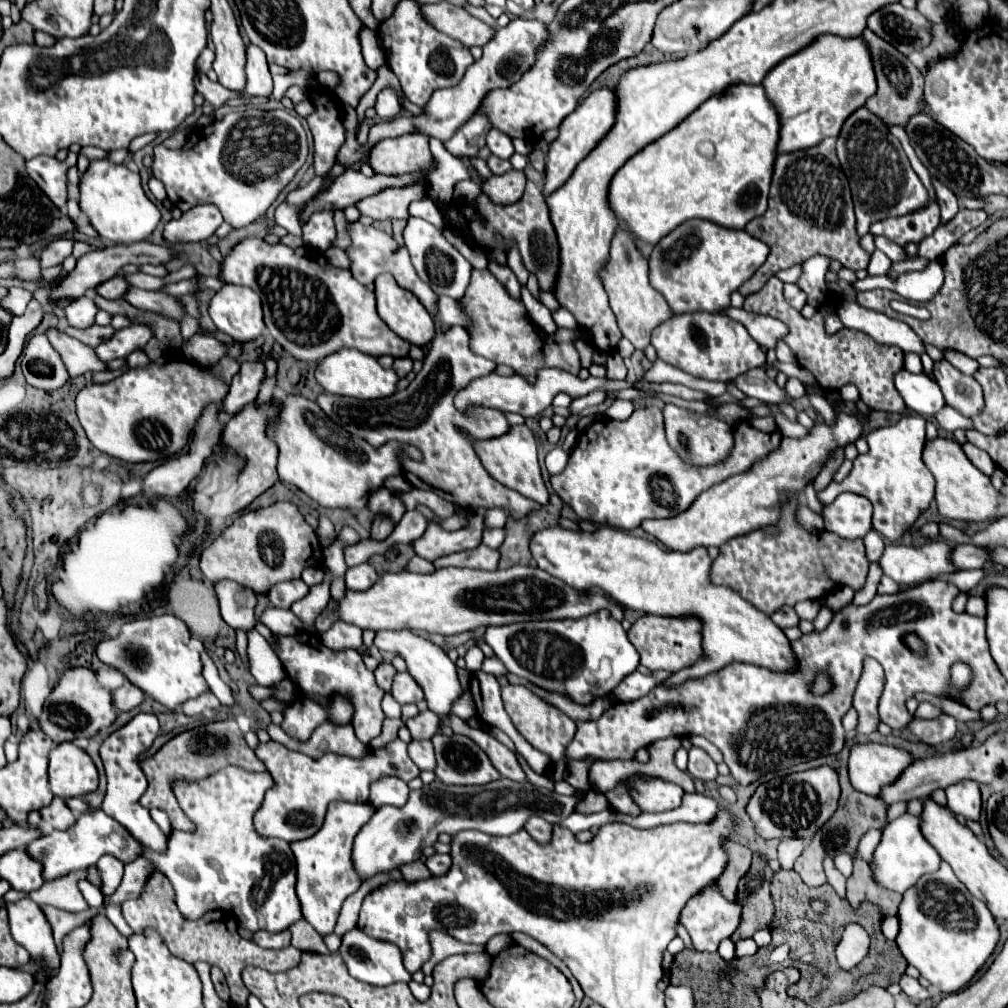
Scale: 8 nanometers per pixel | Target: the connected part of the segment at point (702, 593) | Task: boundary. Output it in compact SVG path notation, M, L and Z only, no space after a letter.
M556 526L534 534L530 552L540 570L562 578L562 582L576 590L596 586L630 610L656 616L698 618L702 622L702 658L694 662L694 666L676 672L664 684L682 684L690 678L704 678L730 662L746 662L776 672L786 672L796 666L788 638L770 616L758 612L748 600L742 600L736 590L718 586L710 580L712 558L702 546L688 552L676 552L610 526L602 526L594 534Z

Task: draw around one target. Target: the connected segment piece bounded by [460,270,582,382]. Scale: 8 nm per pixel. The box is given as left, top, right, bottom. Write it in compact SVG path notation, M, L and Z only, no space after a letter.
M472 270L470 286L460 300L464 312L472 318L470 332L470 350L478 356L494 360L496 364L512 366L520 376L534 382L534 374L540 368L562 368L566 372L580 372L580 356L572 342L578 338L578 332L560 328L556 334L546 334L540 330L526 314L522 302L510 298L506 288L490 274L490 270Z

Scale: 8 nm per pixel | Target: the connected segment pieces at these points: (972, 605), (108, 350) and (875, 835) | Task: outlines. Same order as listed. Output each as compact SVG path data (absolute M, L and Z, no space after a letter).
M968 596L968 604L966 604L966 612L972 616L986 616L986 600L978 598L978 596Z
M132 324L128 328L118 330L110 340L96 346L96 354L98 358L102 358L102 362L110 362L114 358L126 358L132 350L144 348L150 338L154 338L154 334L150 334L150 326Z
M868 830L862 836L862 840L860 840L858 848L856 848L856 856L862 858L866 864L872 864L872 854L874 854L878 842L880 842L880 830Z

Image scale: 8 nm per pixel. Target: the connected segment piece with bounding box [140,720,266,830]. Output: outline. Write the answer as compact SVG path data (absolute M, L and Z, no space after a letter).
M224 720L224 722L212 722L212 724L206 724L206 726L200 726L200 728L194 728L194 730L188 730L188 732L182 732L178 736L174 736L170 742L166 742L152 758L146 758L142 762L142 770L148 778L148 790L142 794L140 798L140 804L148 810L152 808L160 808L164 810L170 820L172 820L172 826L176 830L192 830L192 822L186 818L186 814L180 810L176 798L174 798L174 792L170 788L172 780L174 778L188 778L188 780L200 780L200 778L206 778L214 772L218 772L220 768L224 766L240 766L244 770L252 770L252 772L260 772L264 768L264 764L256 758L254 750L246 744L244 740L244 734L240 732L238 724L234 720Z

